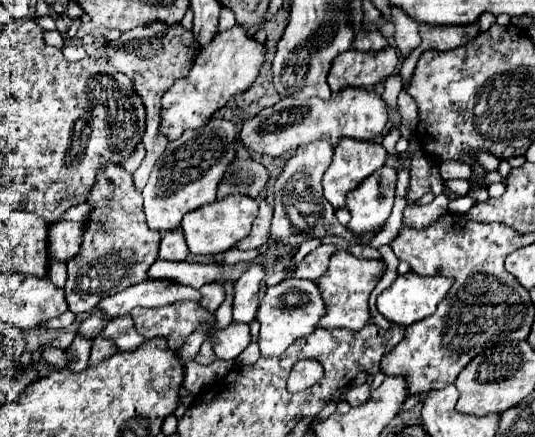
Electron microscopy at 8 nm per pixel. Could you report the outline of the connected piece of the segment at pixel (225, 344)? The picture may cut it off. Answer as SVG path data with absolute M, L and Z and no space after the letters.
M230 324L220 330L214 338L214 354L222 360L236 360L240 352L250 344L250 328L248 324Z

